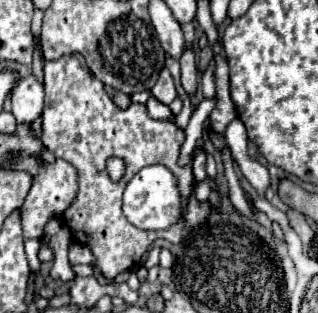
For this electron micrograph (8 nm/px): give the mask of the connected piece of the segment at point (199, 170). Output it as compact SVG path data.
M202 150L202 152L194 158L192 168L194 168L194 178L196 178L198 182L202 182L202 180L206 178L206 150Z

